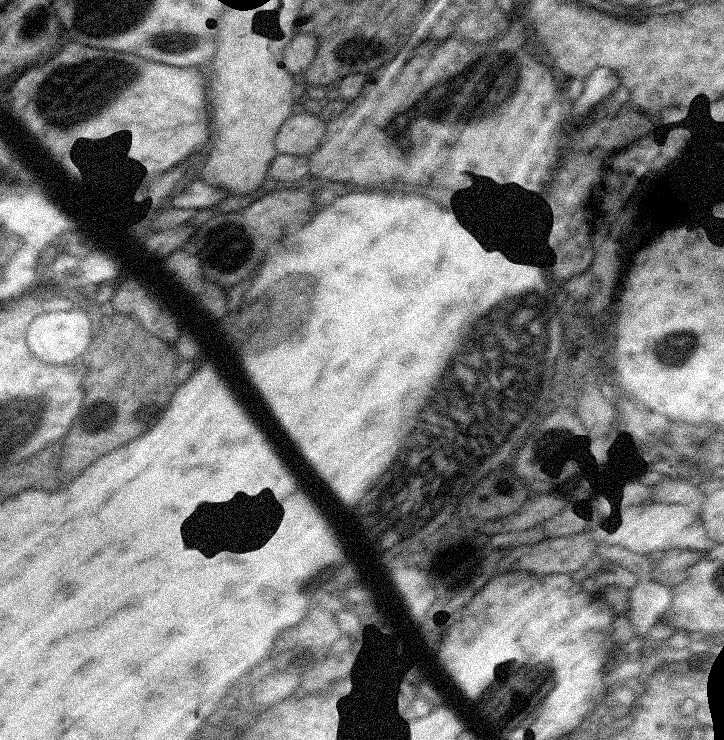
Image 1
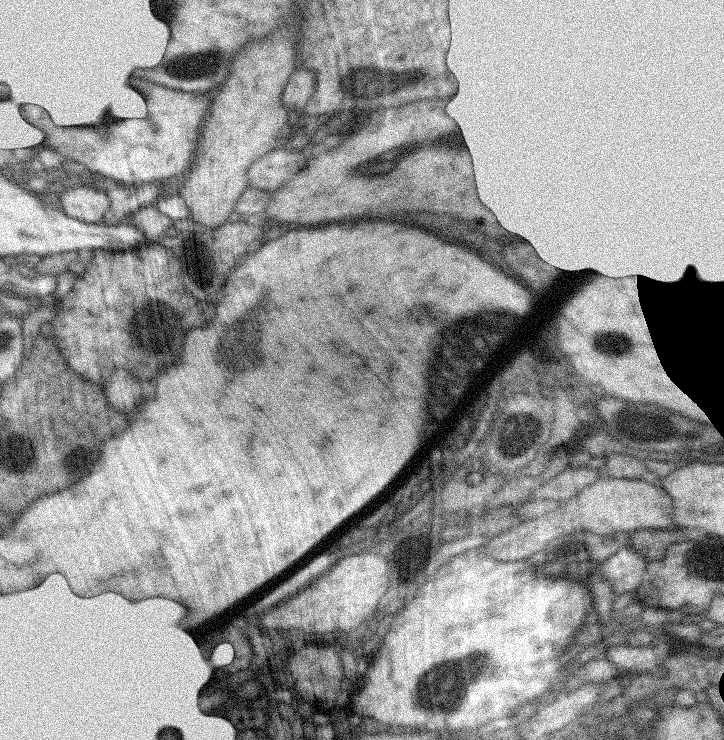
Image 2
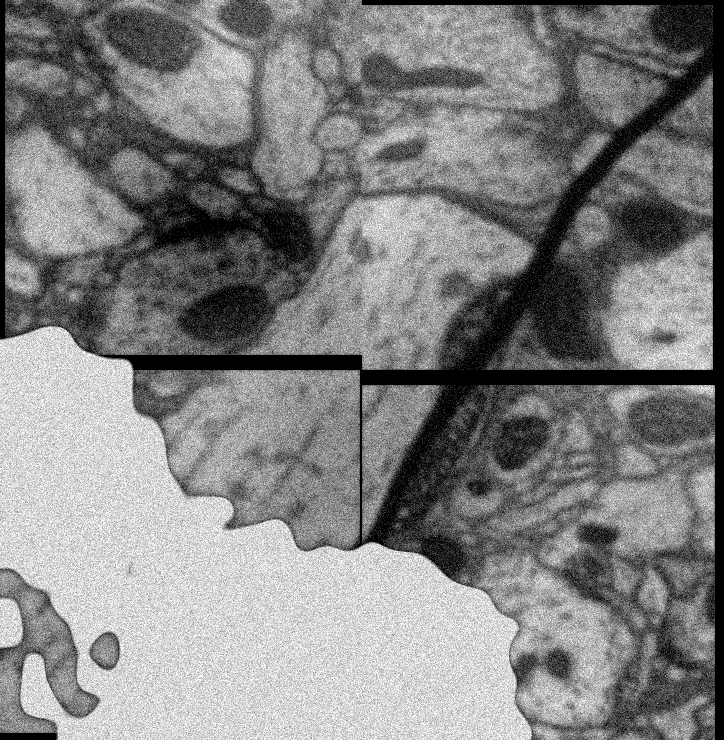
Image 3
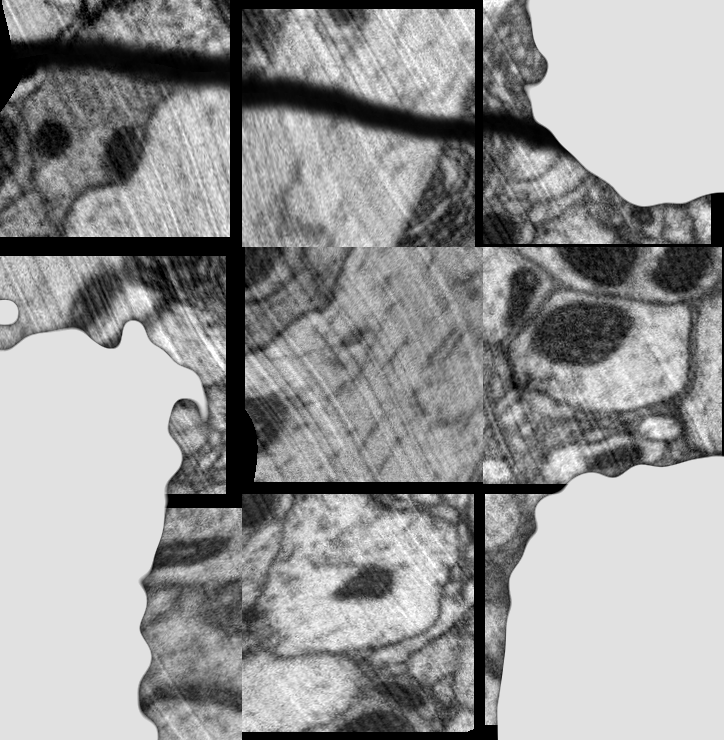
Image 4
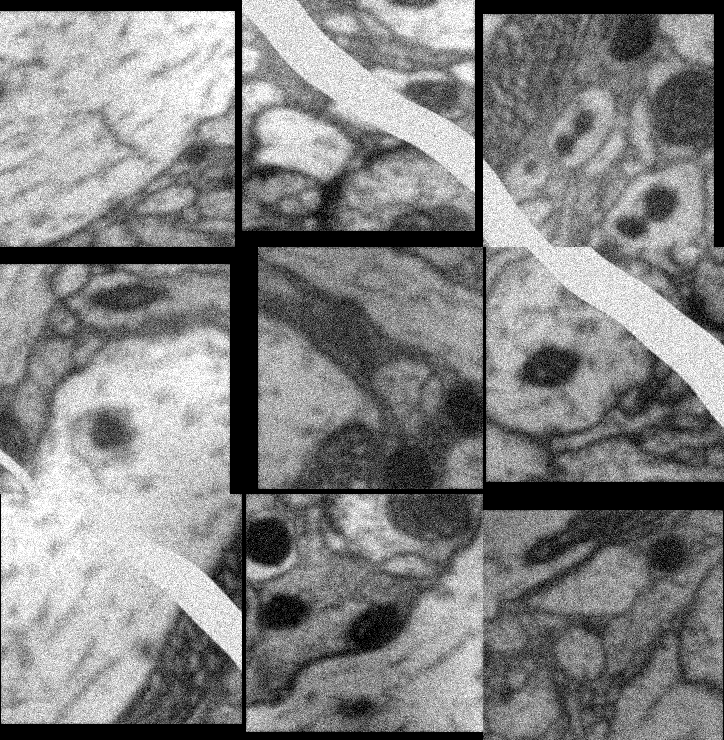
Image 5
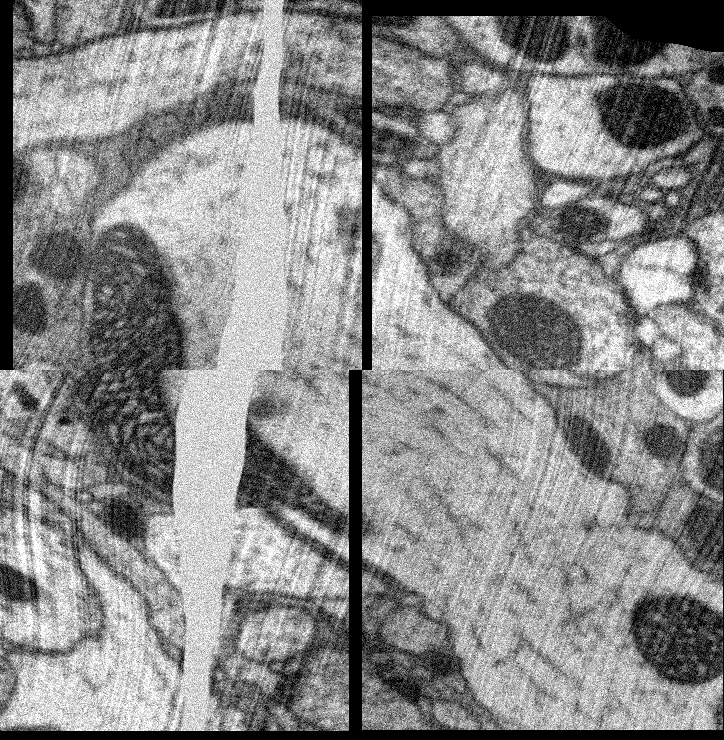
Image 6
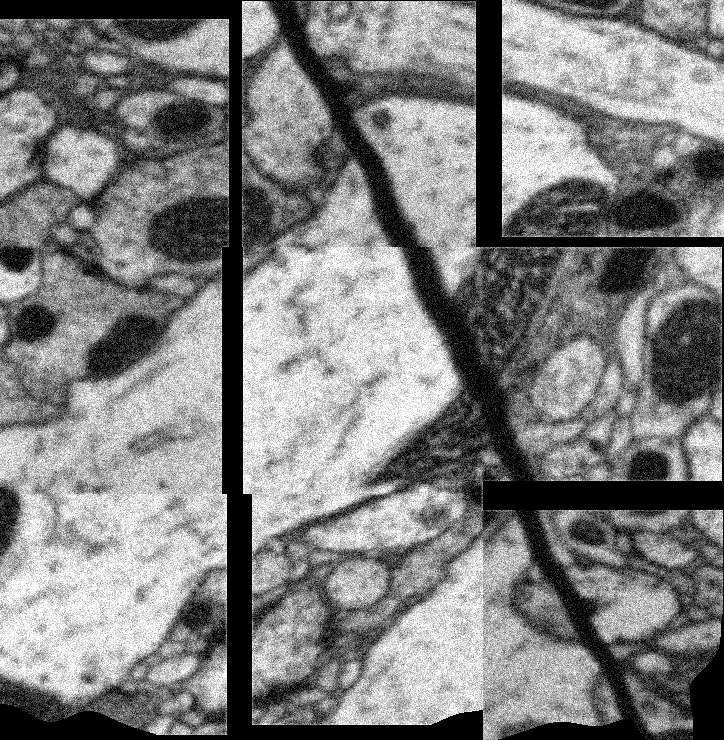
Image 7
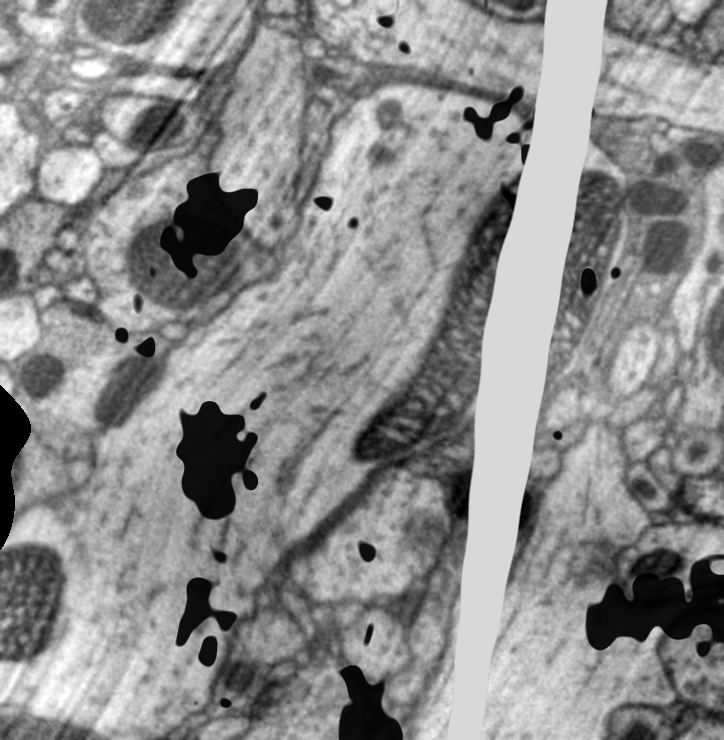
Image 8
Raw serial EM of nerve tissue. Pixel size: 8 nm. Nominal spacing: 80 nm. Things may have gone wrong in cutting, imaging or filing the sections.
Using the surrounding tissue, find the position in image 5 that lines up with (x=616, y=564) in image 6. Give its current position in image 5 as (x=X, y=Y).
(x=54, y=42)

